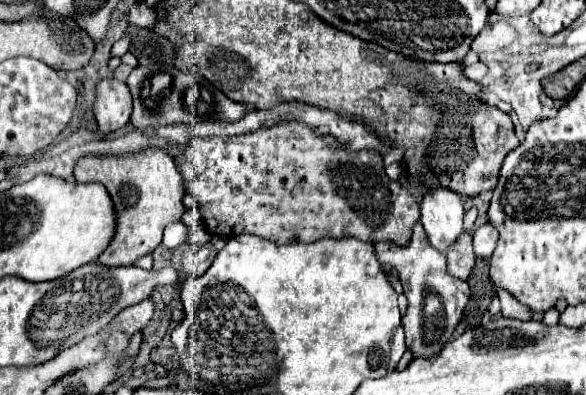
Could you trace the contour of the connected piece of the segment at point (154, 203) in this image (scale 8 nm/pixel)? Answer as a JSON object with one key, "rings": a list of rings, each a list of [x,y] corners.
{"rings":[[[144,148],[136,154],[124,156],[106,156],[106,154],[88,154],[80,158],[74,166],[76,182],[100,182],[106,186],[112,196],[118,224],[116,236],[110,246],[98,258],[98,264],[104,266],[130,266],[136,258],[150,254],[160,242],[166,224],[182,220],[184,208],[184,184],[182,176],[172,160],[172,156],[162,148]]]}

